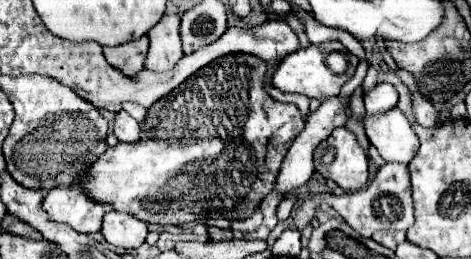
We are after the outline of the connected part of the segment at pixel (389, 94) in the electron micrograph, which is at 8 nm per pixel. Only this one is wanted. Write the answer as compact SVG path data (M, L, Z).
M379 83L365 95L365 109L367 115L379 115L389 109L397 107L397 91L389 83Z

